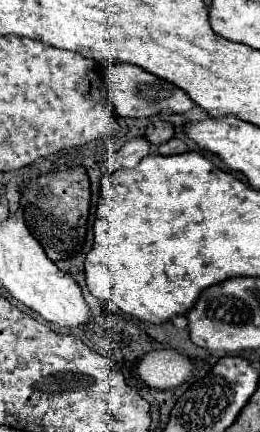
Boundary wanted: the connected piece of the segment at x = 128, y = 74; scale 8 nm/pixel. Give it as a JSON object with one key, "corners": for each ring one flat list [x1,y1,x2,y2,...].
{"corners":[[113,64,106,67,104,82,107,86,108,100,114,104,118,116,148,118,148,116,156,116,156,114,184,114,196,106,182,88,178,88,176,84,162,80,134,64]]}

